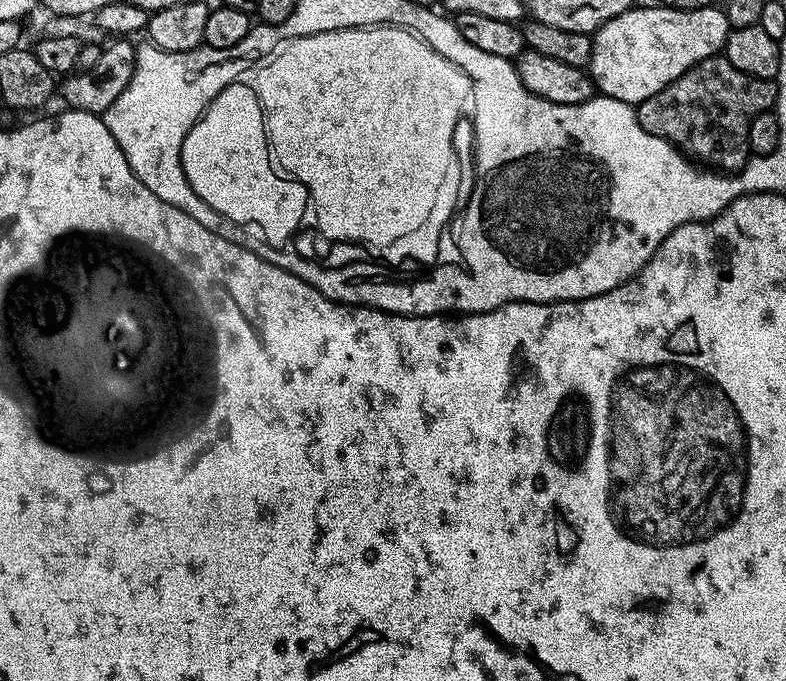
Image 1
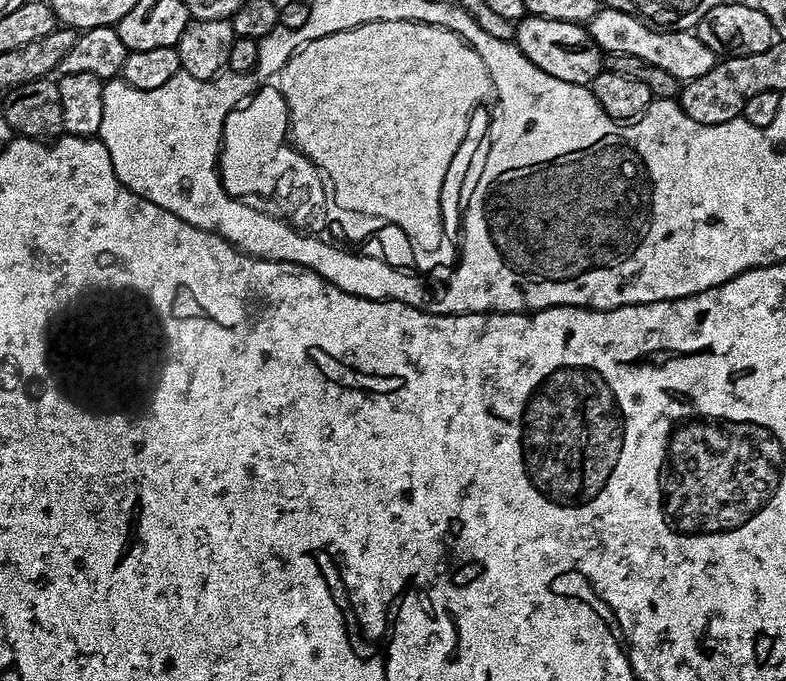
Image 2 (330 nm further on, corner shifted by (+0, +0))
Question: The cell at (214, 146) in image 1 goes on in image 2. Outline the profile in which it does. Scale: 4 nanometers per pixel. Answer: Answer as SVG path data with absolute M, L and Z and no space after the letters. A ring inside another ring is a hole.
M257 87L256 93L234 109L224 123L220 142L220 181L231 196L268 200L273 208L269 209L277 217L285 217L295 229L320 234L328 225L326 180L314 162L286 142L289 136L288 103L279 87ZM287 172L288 188L276 188Z

